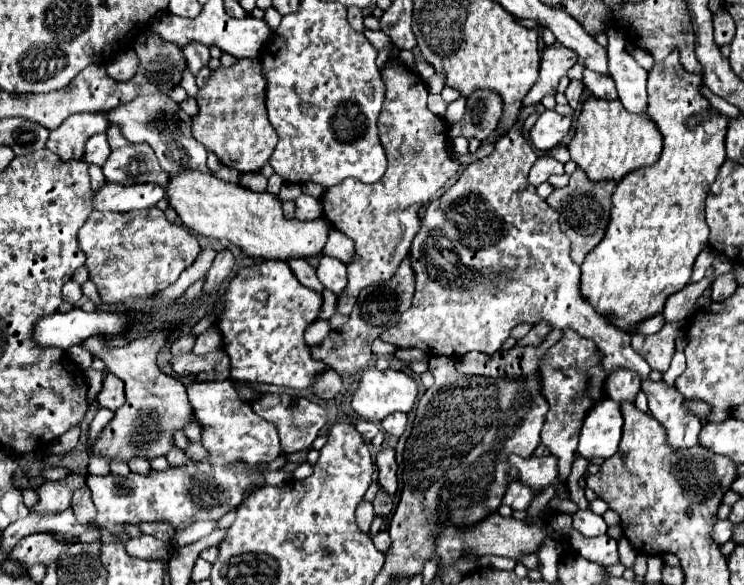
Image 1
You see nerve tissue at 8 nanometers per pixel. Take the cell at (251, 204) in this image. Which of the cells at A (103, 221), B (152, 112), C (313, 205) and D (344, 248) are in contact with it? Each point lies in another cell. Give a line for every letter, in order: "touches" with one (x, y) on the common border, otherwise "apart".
A: touches (188, 228)
B: touches (189, 169)
C: touches (307, 220)
D: touches (325, 239)

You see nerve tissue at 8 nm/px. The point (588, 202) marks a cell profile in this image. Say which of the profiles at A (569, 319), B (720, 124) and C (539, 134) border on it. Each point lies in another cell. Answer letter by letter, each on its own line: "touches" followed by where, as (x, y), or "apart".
A: touches (563, 231)
B: touches (606, 226)
C: apart

